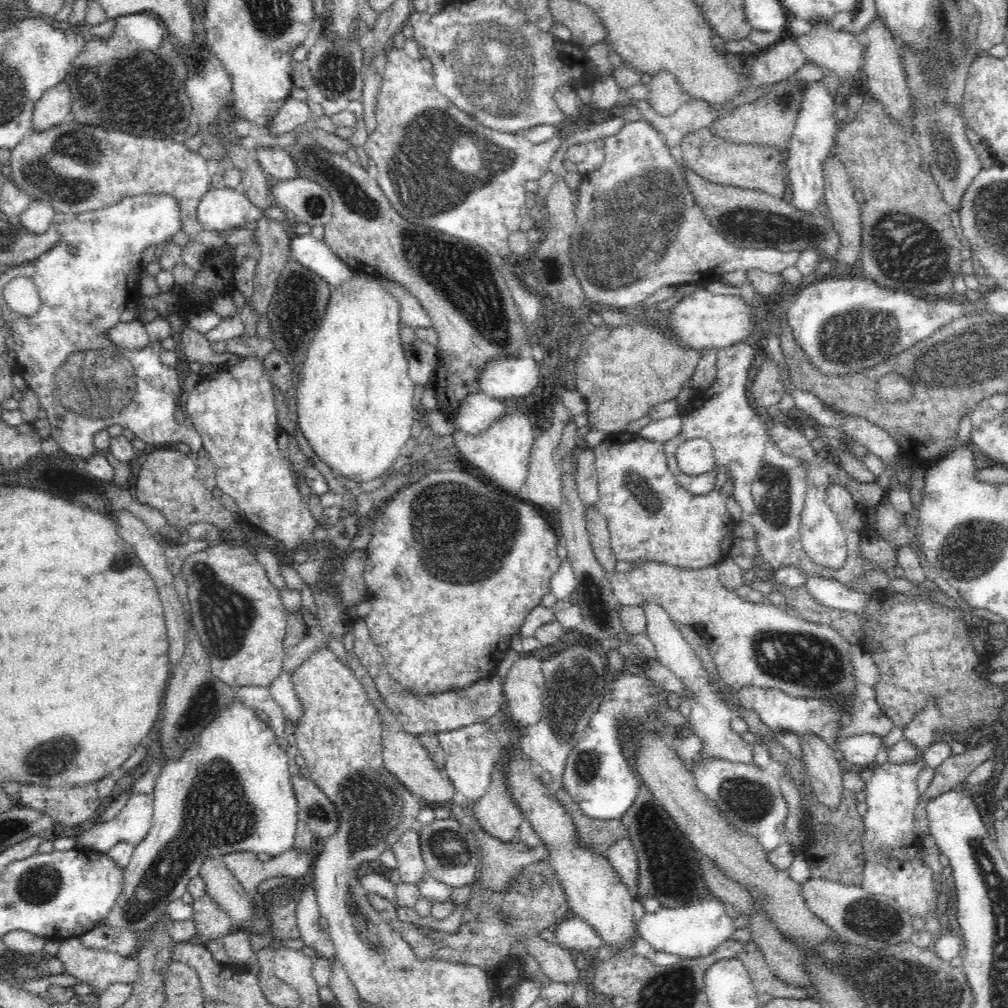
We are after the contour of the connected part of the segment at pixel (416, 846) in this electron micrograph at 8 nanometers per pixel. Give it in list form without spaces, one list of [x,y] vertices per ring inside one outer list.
[[[418,826],[412,830],[406,830],[405,834],[402,834],[398,842],[394,844],[393,850],[400,880],[406,884],[417,885],[424,878],[424,874],[428,873],[425,860],[422,859]]]

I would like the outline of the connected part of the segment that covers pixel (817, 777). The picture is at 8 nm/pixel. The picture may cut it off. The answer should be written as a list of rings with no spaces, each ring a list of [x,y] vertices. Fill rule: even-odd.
[[[802,734],[799,740],[810,791],[815,794],[819,804],[835,809],[845,789],[838,753],[816,734]]]

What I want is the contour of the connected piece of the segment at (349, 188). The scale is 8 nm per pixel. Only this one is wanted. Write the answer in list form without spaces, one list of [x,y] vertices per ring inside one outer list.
[[[299,126],[296,129],[295,138],[296,141],[294,144],[289,146],[287,150],[296,163],[298,177],[319,182],[325,187],[333,200],[333,213],[331,214],[332,220],[330,220],[328,224],[323,225],[323,242],[326,243],[326,246],[330,247],[332,253],[334,253],[338,259],[348,264],[348,267],[350,267],[353,272],[358,271],[358,273],[365,273],[366,275],[376,275],[376,277],[392,280],[398,285],[401,285],[408,293],[412,294],[412,296],[418,300],[418,303],[420,303],[420,305],[424,308],[424,311],[426,311],[430,315],[430,318],[432,318],[433,327],[438,331],[439,334],[439,341],[436,344],[439,364],[436,368],[435,383],[431,388],[434,389],[437,395],[437,408],[441,410],[441,412],[444,413],[445,416],[451,420],[451,422],[455,423],[455,416],[457,414],[460,401],[466,395],[480,391],[477,381],[480,368],[482,368],[486,362],[494,360],[494,358],[504,358],[504,356],[508,356],[509,358],[510,356],[514,356],[515,358],[519,357],[518,352],[520,352],[520,350],[524,348],[526,344],[530,344],[530,335],[528,335],[529,331],[525,327],[524,320],[522,320],[522,315],[520,315],[520,312],[518,312],[518,305],[511,296],[511,292],[507,286],[506,280],[504,280],[504,278],[502,278],[503,275],[498,272],[498,264],[490,262],[490,258],[492,257],[490,257],[486,251],[480,249],[480,247],[477,245],[474,245],[474,243],[448,237],[438,231],[424,229],[422,227],[412,225],[412,223],[406,221],[406,219],[402,218],[402,216],[400,216],[392,208],[390,201],[385,197],[380,185],[375,181],[372,169],[364,169],[360,164],[351,162],[343,153],[336,153],[322,147],[322,145],[320,145],[320,143],[318,143],[318,141],[316,141],[312,135],[310,135],[310,131],[308,131],[307,127]]]

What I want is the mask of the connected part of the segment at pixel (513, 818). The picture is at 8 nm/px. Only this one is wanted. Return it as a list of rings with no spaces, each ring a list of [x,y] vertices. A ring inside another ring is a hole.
[[[510,742],[503,746],[499,760],[492,774],[490,787],[474,805],[476,822],[484,833],[502,841],[512,843],[518,835],[518,828],[525,819],[525,814],[518,808],[509,793],[506,783],[506,756],[510,754]]]

